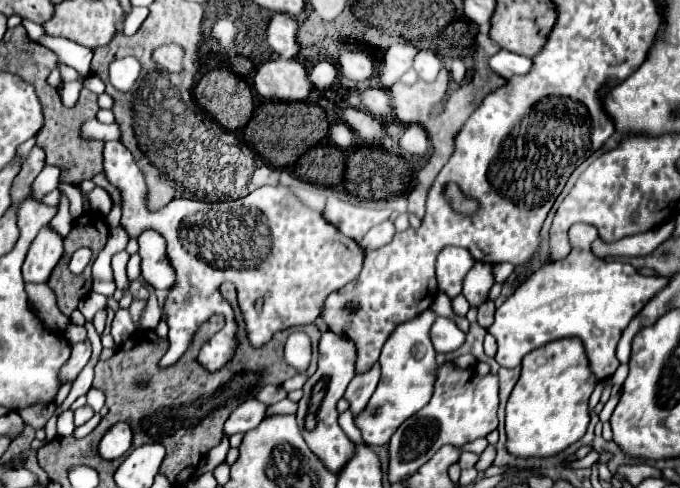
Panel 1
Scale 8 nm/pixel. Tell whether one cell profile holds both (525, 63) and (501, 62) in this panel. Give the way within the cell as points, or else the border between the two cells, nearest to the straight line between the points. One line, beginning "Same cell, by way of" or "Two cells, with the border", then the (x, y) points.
Same cell, by way of (513, 67)

